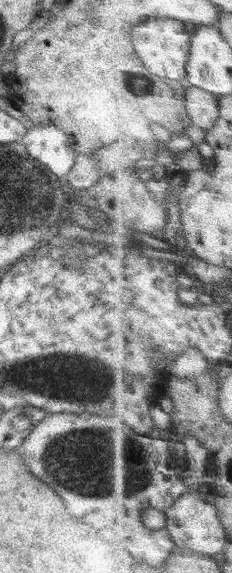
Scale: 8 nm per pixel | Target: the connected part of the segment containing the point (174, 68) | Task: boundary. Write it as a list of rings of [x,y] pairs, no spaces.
[[[158,18],[150,19],[144,22],[144,25],[136,27],[133,41],[143,64],[151,73],[170,79],[172,82],[179,81],[187,84],[189,78],[187,68],[191,59],[193,37],[191,24],[176,18]]]

